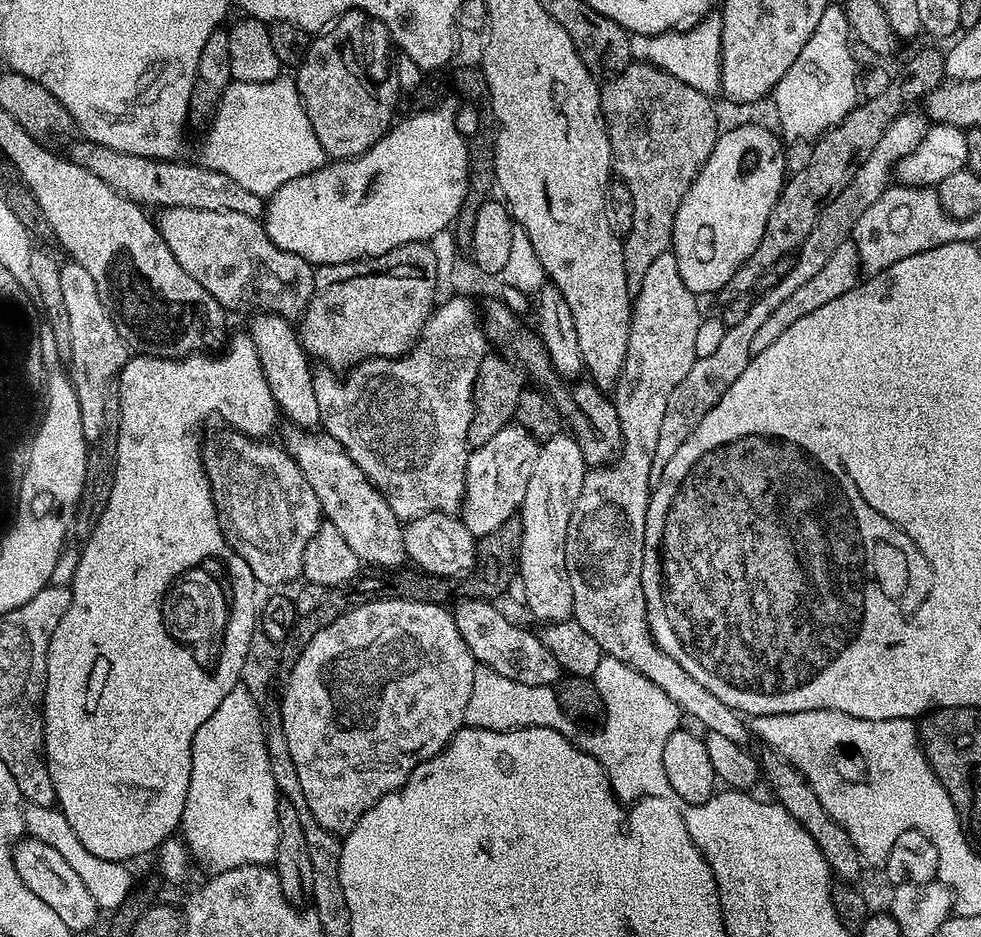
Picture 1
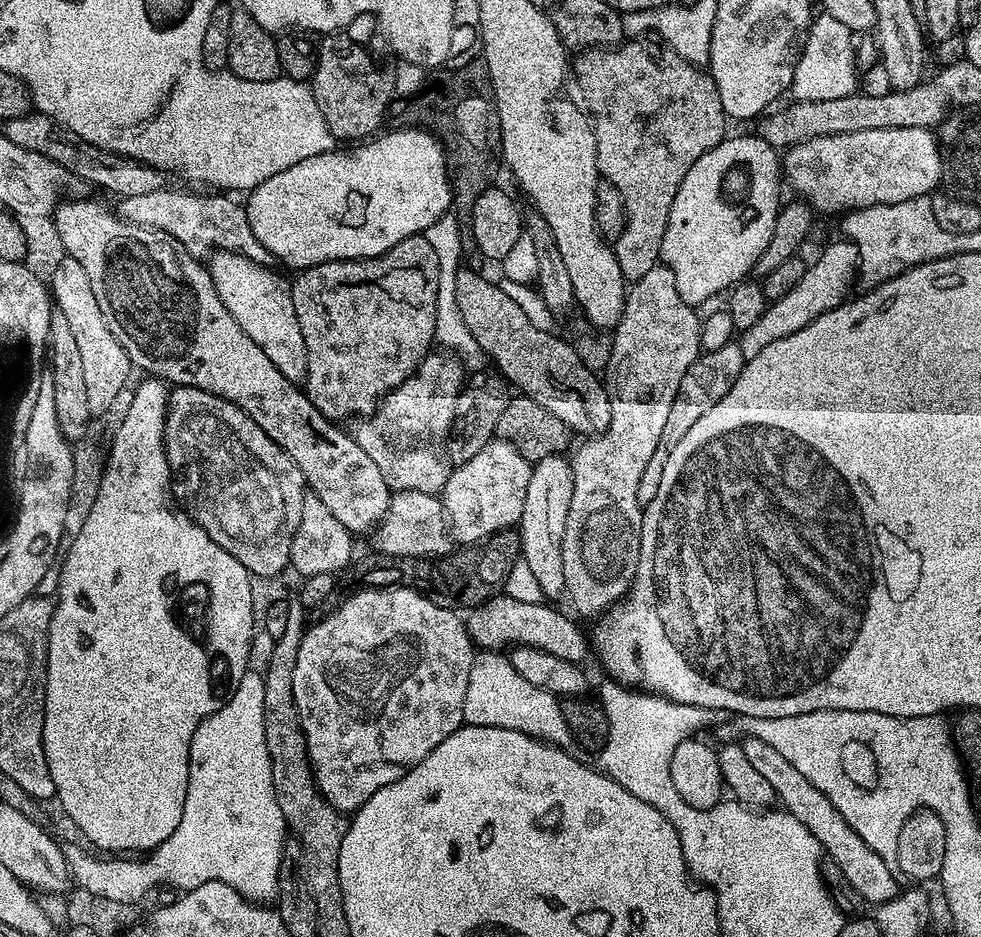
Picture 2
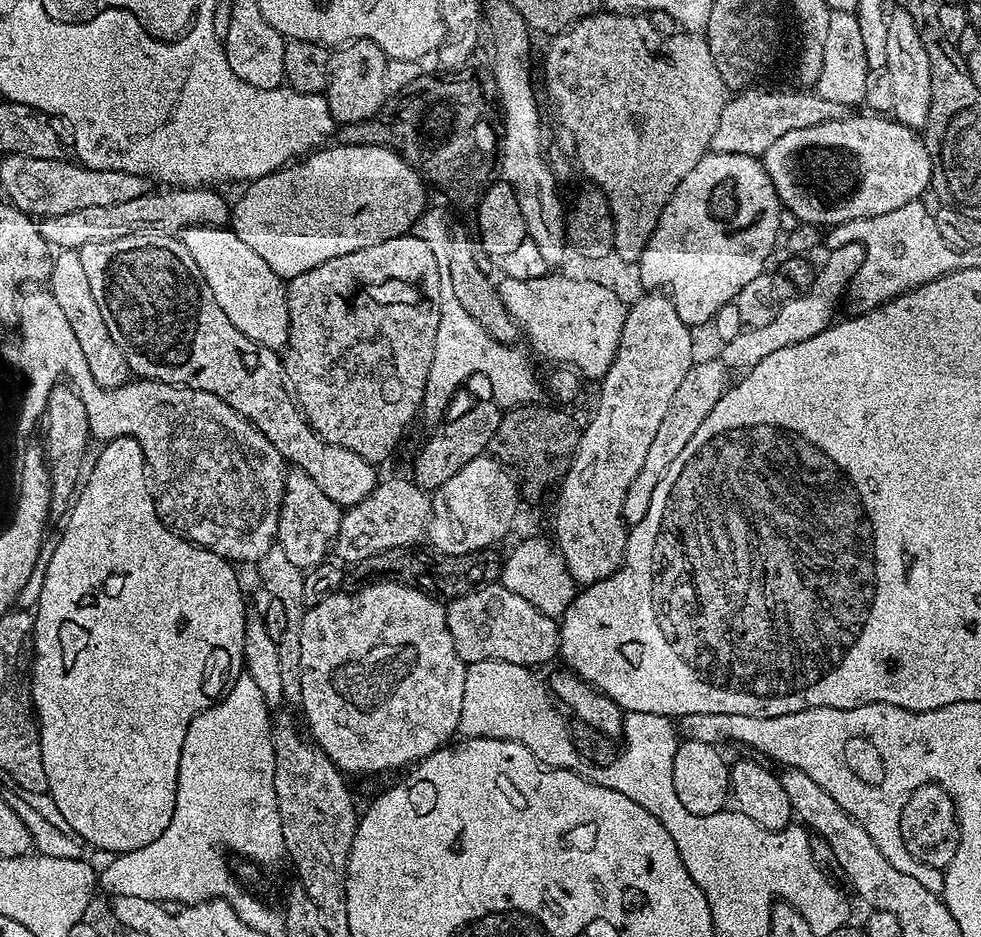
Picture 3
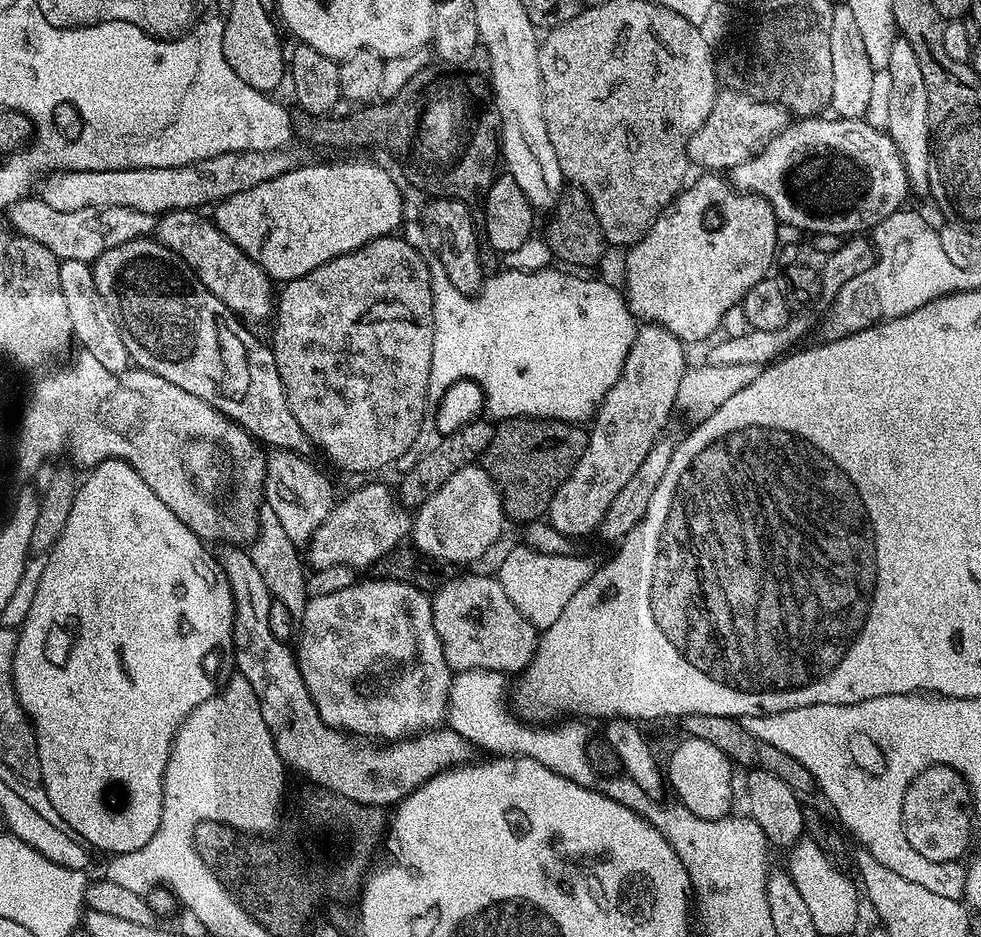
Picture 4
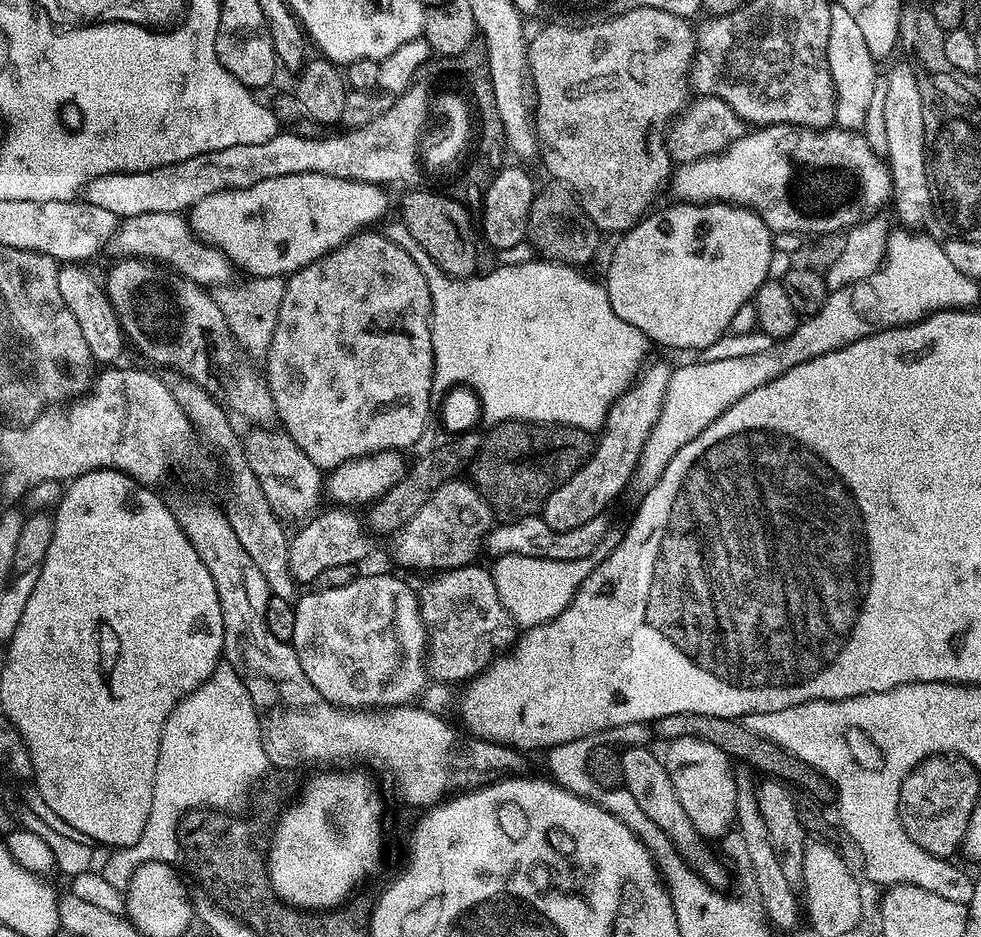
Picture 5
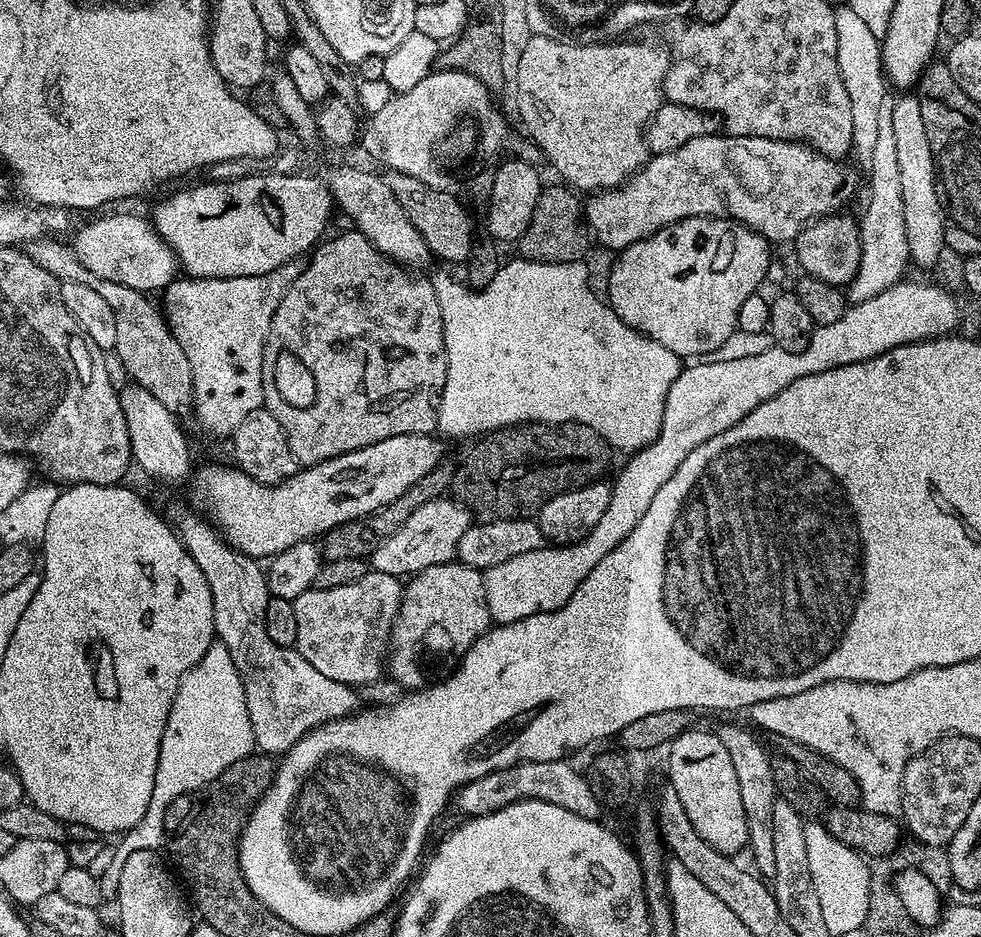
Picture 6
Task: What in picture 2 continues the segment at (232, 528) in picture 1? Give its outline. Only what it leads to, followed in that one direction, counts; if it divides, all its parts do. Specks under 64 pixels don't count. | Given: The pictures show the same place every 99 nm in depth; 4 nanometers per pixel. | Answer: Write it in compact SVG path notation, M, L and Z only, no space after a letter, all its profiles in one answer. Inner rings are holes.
M176 386L168 398L168 412L164 415L164 453L168 459L170 492L179 507L226 554L234 554L253 577L276 576L289 567L290 546L302 520L302 502L306 485L302 470L269 438L244 411L222 396L215 396L201 388Z

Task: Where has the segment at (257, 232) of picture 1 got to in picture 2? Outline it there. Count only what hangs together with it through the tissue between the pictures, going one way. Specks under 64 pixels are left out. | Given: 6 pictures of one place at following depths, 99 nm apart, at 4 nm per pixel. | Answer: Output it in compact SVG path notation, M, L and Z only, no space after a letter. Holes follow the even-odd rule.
M165 186L158 190L152 190L150 194L125 196L117 203L120 205L115 205L114 211L121 220L170 234L175 240L182 242L184 249L194 257L208 258L213 252L219 250L221 252L238 252L256 264L271 265L273 263L272 256L266 250L266 246L262 246L262 242L258 242L258 238L254 238L254 230L250 230L245 205L241 201L239 204L238 201L231 200L228 197L231 195L228 194L212 195L216 196L202 196L198 192L179 192L176 188Z

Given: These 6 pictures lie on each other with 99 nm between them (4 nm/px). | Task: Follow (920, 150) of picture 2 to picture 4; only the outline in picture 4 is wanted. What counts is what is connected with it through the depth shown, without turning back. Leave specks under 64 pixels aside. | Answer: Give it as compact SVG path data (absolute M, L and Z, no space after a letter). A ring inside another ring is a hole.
M800 118L789 123L756 155L731 169L731 183L742 192L752 192L764 199L781 225L839 238L867 233L905 207L904 199L910 196L910 189L904 163L887 131L870 126L863 118L824 119Z

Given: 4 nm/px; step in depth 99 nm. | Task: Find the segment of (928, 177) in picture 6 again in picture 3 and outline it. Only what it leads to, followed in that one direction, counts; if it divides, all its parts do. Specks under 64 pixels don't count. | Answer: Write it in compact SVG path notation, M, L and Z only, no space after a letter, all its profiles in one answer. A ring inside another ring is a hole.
M893 7L887 13L884 25L884 61L889 68L891 93L894 94L891 115L897 124L904 124L913 130L923 129L930 114L930 58L926 58L926 46L922 46L914 20L904 8Z

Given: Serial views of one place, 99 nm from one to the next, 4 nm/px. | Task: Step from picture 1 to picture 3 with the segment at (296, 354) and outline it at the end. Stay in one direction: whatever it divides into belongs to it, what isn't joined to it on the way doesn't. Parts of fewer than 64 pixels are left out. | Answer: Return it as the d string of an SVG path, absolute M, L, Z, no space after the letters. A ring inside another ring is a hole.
M191 224L179 233L178 239L190 250L198 270L206 278L206 286L214 293L218 306L254 342L273 350L280 350L288 342L288 293L285 281L263 258L258 258L242 238L228 226Z

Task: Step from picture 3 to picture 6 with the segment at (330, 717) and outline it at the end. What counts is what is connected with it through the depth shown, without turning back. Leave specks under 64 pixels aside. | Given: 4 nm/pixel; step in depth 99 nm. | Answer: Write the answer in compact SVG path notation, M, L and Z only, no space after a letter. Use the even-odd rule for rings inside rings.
M369 570L350 586L307 588L292 601L298 622L295 649L318 674L349 686L372 684L386 672L392 626L400 614L402 584L397 577Z

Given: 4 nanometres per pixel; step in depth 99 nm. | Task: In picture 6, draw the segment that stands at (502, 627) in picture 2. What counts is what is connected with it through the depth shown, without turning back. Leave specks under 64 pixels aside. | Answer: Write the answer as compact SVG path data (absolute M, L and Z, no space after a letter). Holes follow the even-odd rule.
M459 562L426 566L403 585L400 614L392 626L390 651L386 668L404 690L425 687L424 668L420 659L429 652L432 656L459 657L468 647L493 627L494 621L486 606L484 572Z

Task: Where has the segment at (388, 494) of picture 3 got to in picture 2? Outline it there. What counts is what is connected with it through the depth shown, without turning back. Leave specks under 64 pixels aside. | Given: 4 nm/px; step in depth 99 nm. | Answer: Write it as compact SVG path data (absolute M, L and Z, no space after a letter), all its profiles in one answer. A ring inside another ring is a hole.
M406 490L391 497L388 512L374 529L377 553L385 556L427 556L439 558L453 551L454 541L439 495Z

